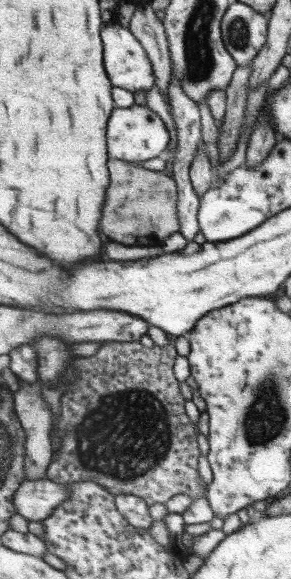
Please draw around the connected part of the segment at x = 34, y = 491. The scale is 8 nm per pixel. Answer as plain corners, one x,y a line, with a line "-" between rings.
48,477
41,481
25,479
16,493
17,514
29,521
47,519
71,492
71,484
55,483

